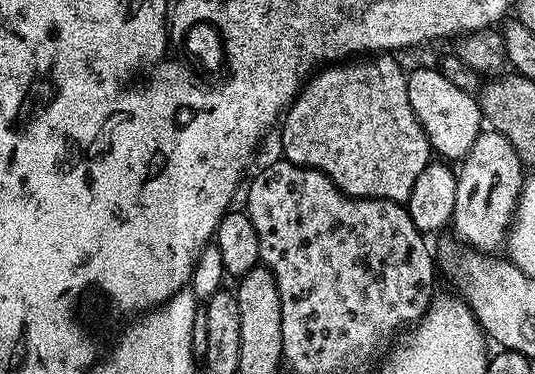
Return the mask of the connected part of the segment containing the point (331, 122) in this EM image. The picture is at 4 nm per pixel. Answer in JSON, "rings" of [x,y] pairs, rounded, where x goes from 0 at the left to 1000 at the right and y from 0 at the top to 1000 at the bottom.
{"rings":[[[703,147],[693,158],[682,160],[688,163],[682,174],[628,168],[619,179],[600,182],[596,193],[574,219],[574,227],[563,241],[561,257],[538,286],[527,318],[531,348],[523,356],[523,398],[531,406],[525,409],[529,428],[550,436],[551,441],[564,441],[570,452],[593,452],[598,463],[607,463],[650,527],[707,527],[712,537],[761,540],[766,511],[774,511],[774,489],[781,489],[781,473],[789,468],[789,457],[804,436],[804,390],[800,385],[800,366],[793,358],[791,340],[781,329],[781,318],[766,286],[763,195],[759,184],[753,184],[733,152],[738,150]]]}

